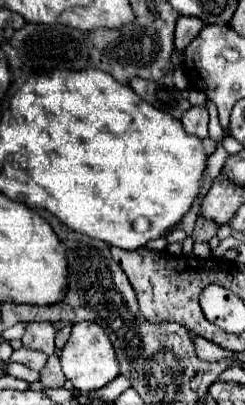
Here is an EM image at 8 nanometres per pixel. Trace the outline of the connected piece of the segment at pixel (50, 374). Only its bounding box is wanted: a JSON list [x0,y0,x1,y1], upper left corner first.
[41,355,65,387]

